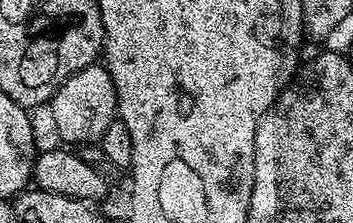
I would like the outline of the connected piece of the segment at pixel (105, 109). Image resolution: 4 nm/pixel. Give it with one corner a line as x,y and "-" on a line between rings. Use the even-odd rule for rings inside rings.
93,63
87,65
82,71
70,75
70,79
61,83
58,91
52,96
51,109
52,121
56,124
61,139
64,140
61,142
71,143
76,147
99,142
100,136
106,131
106,127
110,127
110,123
117,120
118,117
116,88
107,68
103,64
-
68,141
73,141
73,143

